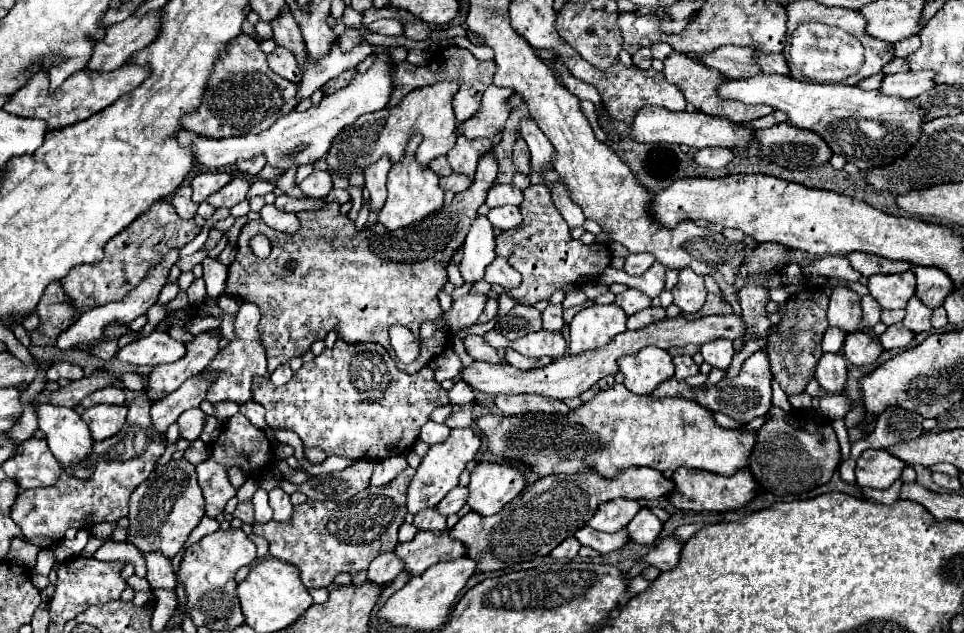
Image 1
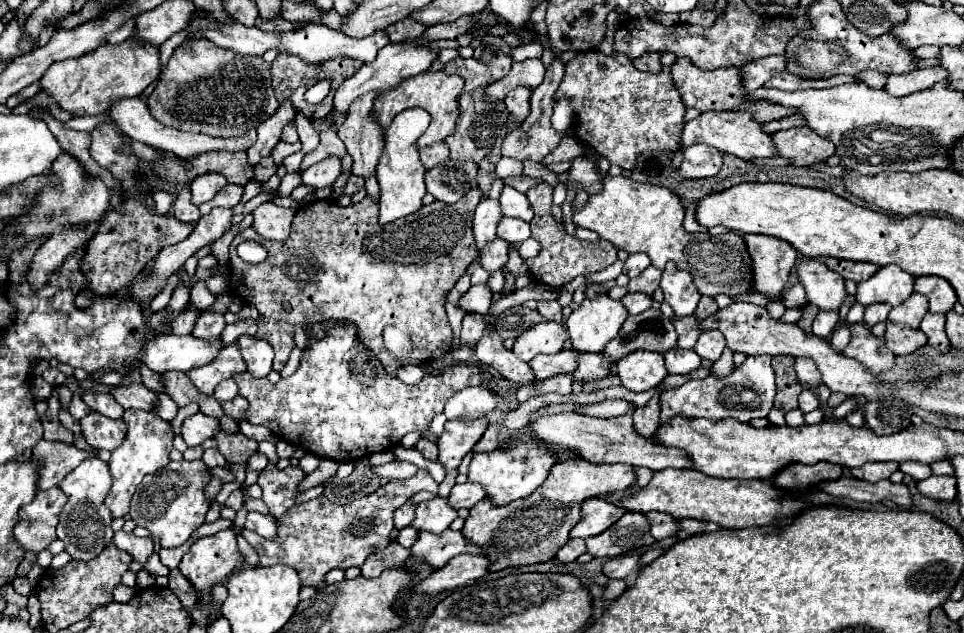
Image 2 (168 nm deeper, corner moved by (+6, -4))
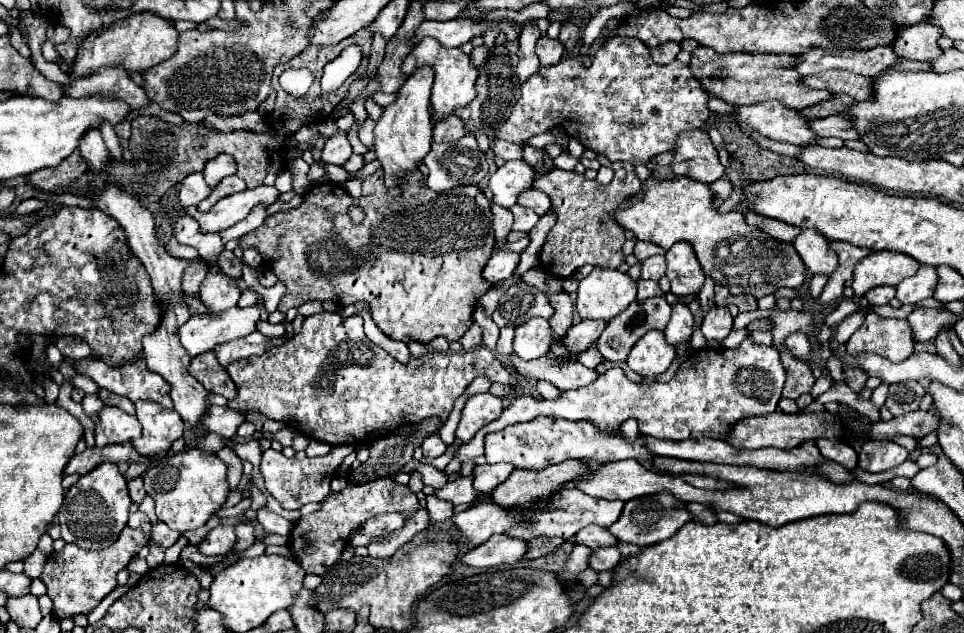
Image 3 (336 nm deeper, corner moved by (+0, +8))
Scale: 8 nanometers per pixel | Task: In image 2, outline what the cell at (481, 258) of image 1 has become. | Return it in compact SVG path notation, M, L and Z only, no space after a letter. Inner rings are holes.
M482 200L476 206L474 212L474 222L472 222L472 232L476 240L476 252L478 256L472 260L472 266L482 260L482 250L486 244L496 240L496 222L502 218L498 200Z

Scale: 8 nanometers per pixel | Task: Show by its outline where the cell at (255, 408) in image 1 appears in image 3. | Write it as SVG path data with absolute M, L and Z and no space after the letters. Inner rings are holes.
M206 352L200 354L196 358L192 358L188 372L210 392L214 394L222 394L228 400L236 398L236 386L232 382L232 378L226 374L226 368L218 364L214 352Z

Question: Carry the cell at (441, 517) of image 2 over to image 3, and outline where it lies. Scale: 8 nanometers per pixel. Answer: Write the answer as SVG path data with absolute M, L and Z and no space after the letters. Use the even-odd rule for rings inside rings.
M474 476L450 480L444 488L436 490L436 498L448 500L452 504L470 504L480 496L480 492L472 486L472 482L474 482Z

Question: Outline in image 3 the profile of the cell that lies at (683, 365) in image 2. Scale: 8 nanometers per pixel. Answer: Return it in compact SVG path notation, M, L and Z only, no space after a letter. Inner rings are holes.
M678 300L672 304L672 318L670 322L666 324L666 330L664 330L664 336L666 336L666 342L670 344L680 344L680 342L686 342L690 340L690 334L692 334L692 312L688 308L686 302Z

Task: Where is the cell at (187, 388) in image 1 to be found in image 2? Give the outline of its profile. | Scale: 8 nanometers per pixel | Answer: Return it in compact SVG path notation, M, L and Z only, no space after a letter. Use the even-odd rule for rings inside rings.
M230 344L230 346L222 348L210 364L200 366L196 370L190 370L186 376L198 388L198 392L202 392L204 396L212 396L218 382L222 382L226 378L232 378L234 374L244 372L244 370L246 370L244 360L240 358L236 346Z

